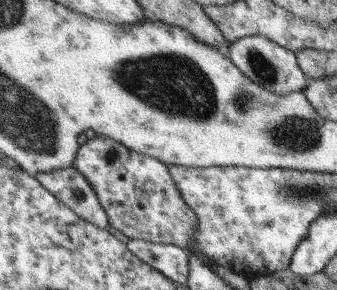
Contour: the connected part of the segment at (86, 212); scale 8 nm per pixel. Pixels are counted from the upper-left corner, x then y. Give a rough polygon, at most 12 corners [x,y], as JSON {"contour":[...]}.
{"contour":[[74,167],[36,177],[62,204],[98,228],[108,218]]}

